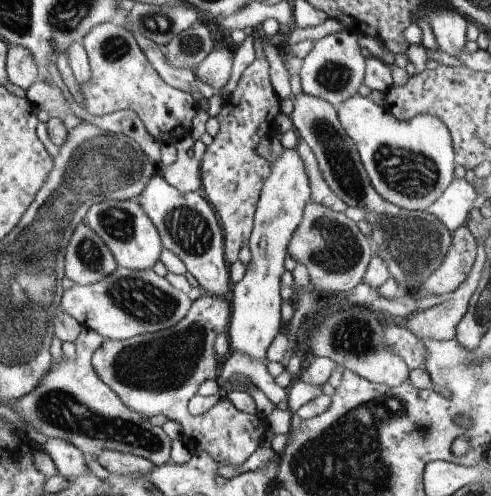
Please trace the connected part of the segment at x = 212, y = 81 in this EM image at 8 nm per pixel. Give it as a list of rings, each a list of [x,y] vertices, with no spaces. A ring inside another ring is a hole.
[[[227,47],[214,50],[194,70],[197,81],[205,81],[217,91],[227,87],[232,79],[235,55],[235,51]]]

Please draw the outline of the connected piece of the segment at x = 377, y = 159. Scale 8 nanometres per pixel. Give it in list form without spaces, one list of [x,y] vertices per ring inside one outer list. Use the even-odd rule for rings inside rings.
[[[353,95],[338,108],[338,115],[347,134],[357,143],[360,157],[367,169],[376,191],[383,200],[407,211],[421,212],[439,199],[454,179],[455,150],[445,124],[431,115],[417,115],[411,120],[397,120],[384,106],[375,104],[371,98]]]

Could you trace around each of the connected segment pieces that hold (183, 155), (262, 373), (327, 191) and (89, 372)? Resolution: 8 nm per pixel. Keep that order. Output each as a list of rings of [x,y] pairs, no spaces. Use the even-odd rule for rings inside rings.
[[[189,135],[183,136],[174,146],[175,161],[167,166],[159,166],[159,174],[162,174],[181,192],[190,193],[202,190],[202,161],[189,156],[187,152],[193,146],[192,139]]]
[[[229,352],[227,356],[222,359],[217,383],[227,383],[232,375],[241,375],[247,377],[253,384],[257,385],[274,404],[281,404],[287,402],[288,388],[281,388],[277,386],[275,378],[271,376],[267,363],[269,360],[255,359],[251,355],[246,355],[240,352]]]
[[[300,138],[296,149],[304,158],[311,180],[312,200],[337,212],[346,213],[350,206],[329,186],[328,180],[325,180],[316,152],[313,152],[310,144],[305,139]]]
[[[83,329],[75,344],[75,358],[62,358],[59,364],[54,364],[46,374],[38,388],[11,404],[13,411],[24,418],[23,422],[32,426],[50,438],[62,438],[76,444],[87,456],[97,458],[102,450],[114,450],[139,455],[149,459],[155,466],[171,462],[171,438],[163,428],[153,426],[148,418],[133,411],[121,400],[121,397],[97,374],[92,358],[95,352],[103,346],[107,339],[93,329]]]

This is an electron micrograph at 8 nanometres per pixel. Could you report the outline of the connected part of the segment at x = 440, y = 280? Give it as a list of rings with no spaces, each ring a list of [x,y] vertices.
[[[466,224],[453,231],[452,246],[448,248],[440,266],[417,288],[417,295],[442,295],[450,293],[467,276],[475,256],[475,242]]]

